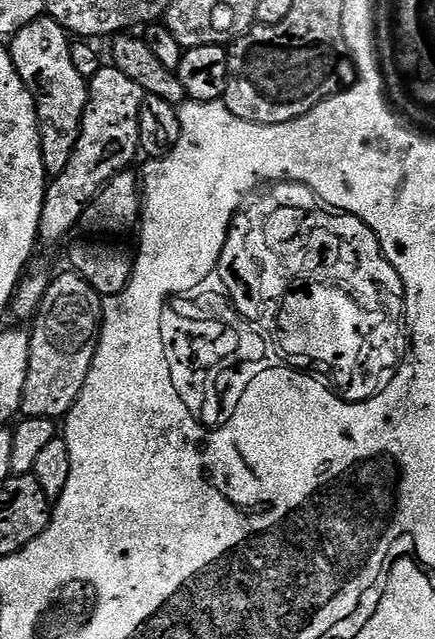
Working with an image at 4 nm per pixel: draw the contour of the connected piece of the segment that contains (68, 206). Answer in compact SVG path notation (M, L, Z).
M103 67L95 77L89 78L90 98L86 114L82 116L82 130L68 167L47 184L44 207L40 215L38 240L44 246L58 245L81 222L84 211L111 176L129 170L134 156L139 156L138 120L142 88L119 69Z

